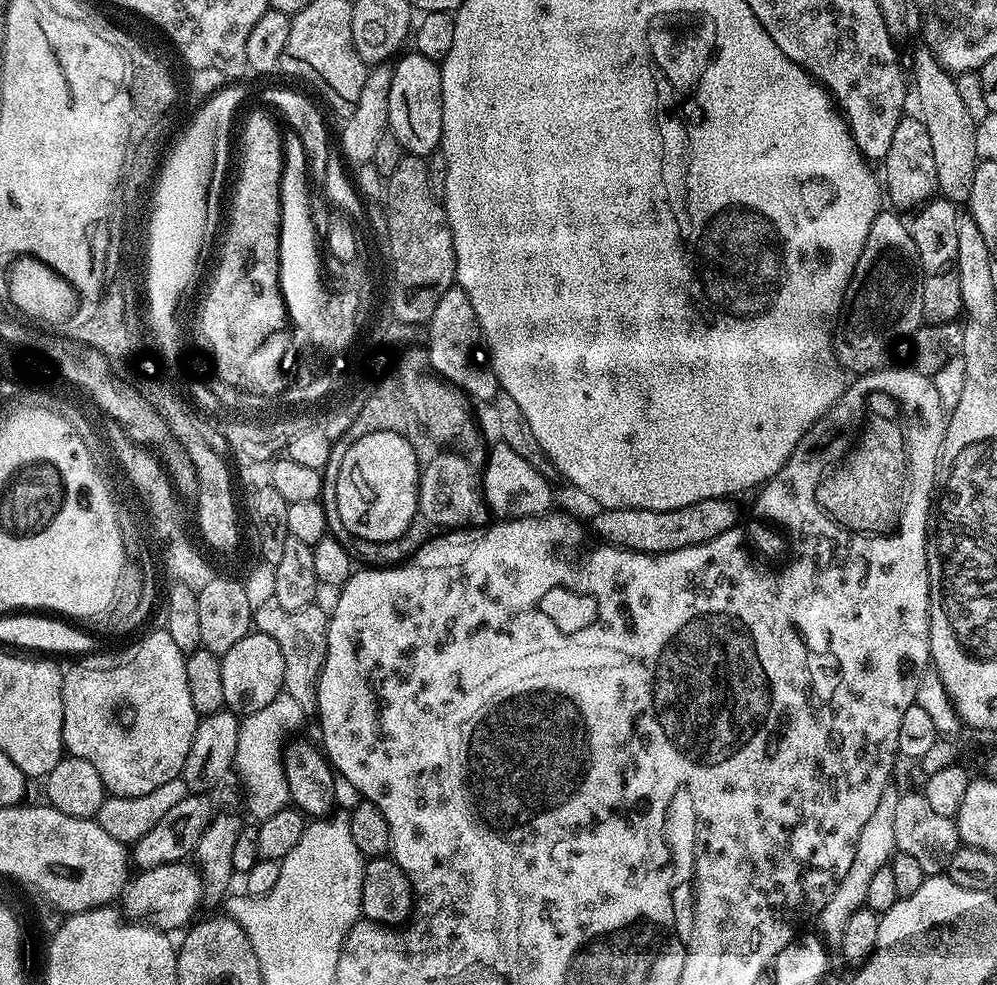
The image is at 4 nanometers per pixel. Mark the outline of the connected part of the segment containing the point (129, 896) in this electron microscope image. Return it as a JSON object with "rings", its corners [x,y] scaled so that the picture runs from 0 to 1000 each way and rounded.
{"rings":[[[192,876],[154,879],[137,884],[129,892],[122,907],[125,926],[123,929],[129,935],[143,936],[160,943],[161,946],[173,948],[176,947],[176,942],[184,943],[194,933],[192,930],[196,928],[201,914],[205,913],[205,894],[201,892],[200,884]]]}

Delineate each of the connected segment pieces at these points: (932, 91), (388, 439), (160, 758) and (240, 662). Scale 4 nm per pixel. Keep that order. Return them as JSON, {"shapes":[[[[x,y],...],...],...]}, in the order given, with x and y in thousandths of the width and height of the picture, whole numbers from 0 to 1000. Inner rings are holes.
{"shapes":[[[[923,47],[915,57],[913,81],[917,86],[917,102],[919,97],[920,104],[923,105],[921,117],[926,122],[929,133],[933,135],[933,145],[937,151],[937,173],[941,173],[939,190],[942,198],[948,203],[954,203],[960,209],[970,208],[973,193],[977,189],[977,173],[981,165],[979,156],[981,124],[973,120],[973,115],[970,114],[965,98],[961,95],[956,74],[948,72],[929,47]]],[[[394,439],[368,441],[367,444],[356,449],[355,453],[351,454],[351,457],[347,458],[346,464],[343,468],[343,477],[340,478],[338,489],[338,510],[335,513],[335,517],[342,522],[342,526],[339,529],[340,535],[345,535],[347,538],[346,541],[348,541],[349,544],[358,544],[359,546],[370,548],[371,550],[386,551],[389,548],[400,547],[400,545],[408,539],[409,535],[411,535],[413,527],[416,524],[417,512],[420,510],[420,493],[421,470],[417,468],[417,462],[411,453],[411,449],[407,449],[407,445],[403,445],[401,441],[395,441]]],[[[168,640],[152,642],[148,647],[141,649],[138,656],[141,661],[132,675],[113,682],[107,676],[100,678],[72,678],[64,682],[64,695],[62,696],[62,749],[64,750],[64,762],[67,766],[86,770],[94,782],[98,782],[98,790],[102,790],[105,805],[113,808],[141,808],[150,806],[150,802],[164,797],[172,792],[182,791],[185,779],[187,778],[187,765],[191,765],[191,753],[195,753],[195,741],[199,734],[199,726],[191,711],[191,702],[188,695],[188,669],[187,663],[179,660],[179,652],[171,648]]],[[[253,640],[247,648],[243,648],[243,652],[231,656],[231,660],[227,660],[227,664],[220,669],[226,705],[225,719],[242,729],[266,720],[285,702],[287,672],[283,672],[283,656],[279,656],[271,644]]]]}

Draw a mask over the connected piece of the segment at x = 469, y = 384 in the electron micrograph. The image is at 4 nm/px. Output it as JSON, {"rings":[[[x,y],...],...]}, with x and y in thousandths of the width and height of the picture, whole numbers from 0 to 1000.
{"rings":[[[460,290],[447,294],[439,304],[432,325],[428,326],[428,333],[427,356],[435,377],[450,386],[456,394],[465,397],[466,402],[474,407],[496,407],[499,397],[497,381],[491,376],[489,355],[483,344],[481,328],[467,294],[463,294]]]}

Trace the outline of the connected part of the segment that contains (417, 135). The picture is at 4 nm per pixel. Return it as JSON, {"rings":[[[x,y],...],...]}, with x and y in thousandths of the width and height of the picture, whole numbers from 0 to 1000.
{"rings":[[[406,52],[396,62],[393,69],[389,128],[399,140],[399,144],[405,149],[406,155],[428,160],[440,151],[441,141],[443,140],[443,79],[441,78],[441,65],[427,59],[421,53],[409,52]]]}

